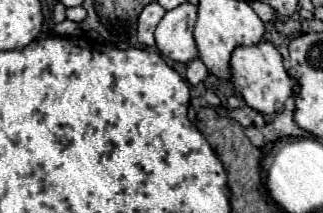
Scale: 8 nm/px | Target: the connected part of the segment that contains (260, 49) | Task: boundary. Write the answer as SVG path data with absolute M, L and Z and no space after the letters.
M265 40L255 46L237 46L231 54L231 82L239 90L245 104L263 114L275 114L295 90L295 80L285 72L283 58L277 48Z

